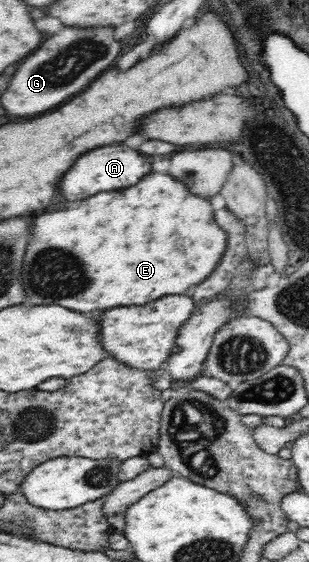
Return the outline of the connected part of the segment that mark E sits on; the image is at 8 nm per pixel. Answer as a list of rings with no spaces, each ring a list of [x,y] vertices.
[[[152,173],[152,175],[146,175],[138,185],[134,185],[130,189],[104,191],[100,195],[84,199],[76,209],[64,209],[64,211],[40,215],[34,221],[32,239],[28,241],[28,247],[24,253],[24,261],[20,267],[20,282],[24,288],[24,297],[30,301],[30,305],[62,305],[62,307],[78,309],[78,311],[106,311],[112,307],[144,305],[144,303],[156,301],[158,297],[164,297],[164,295],[180,295],[180,293],[185,293],[189,287],[204,281],[214,271],[224,249],[226,249],[226,232],[214,223],[214,210],[210,202],[188,193],[182,183],[178,183],[176,179],[172,179],[166,173]]]

